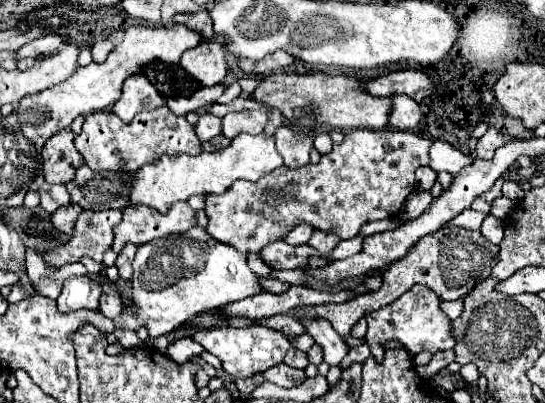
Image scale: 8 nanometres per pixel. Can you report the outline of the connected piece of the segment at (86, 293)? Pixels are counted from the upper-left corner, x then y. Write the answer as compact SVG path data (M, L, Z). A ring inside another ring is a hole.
M87 275L69 277L63 283L63 291L57 297L57 307L63 313L79 309L99 309L99 299L103 295L103 289L91 281Z

